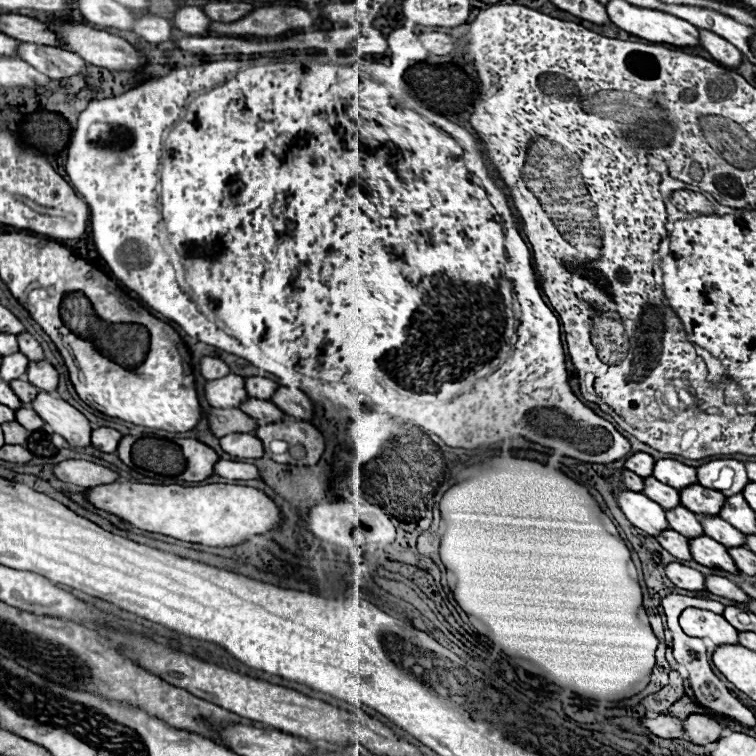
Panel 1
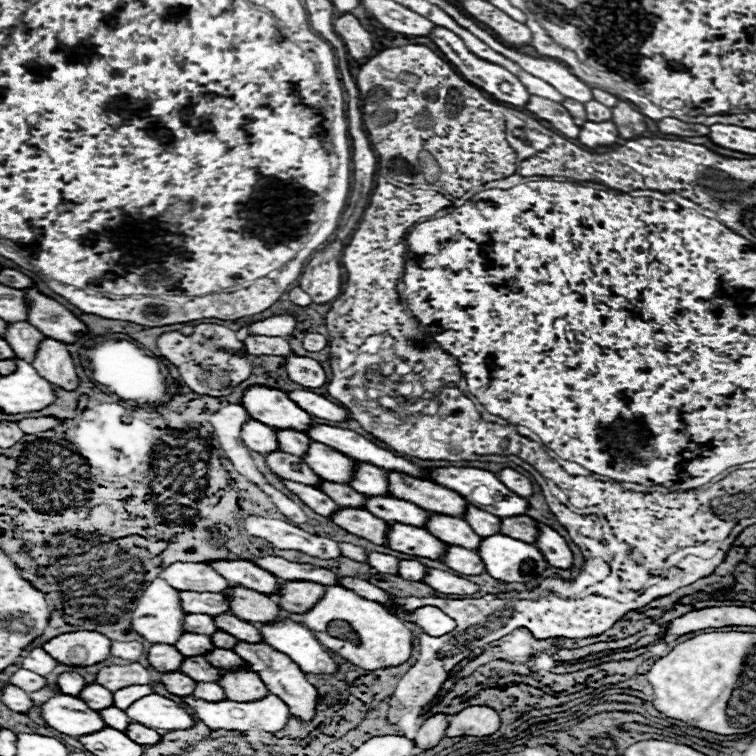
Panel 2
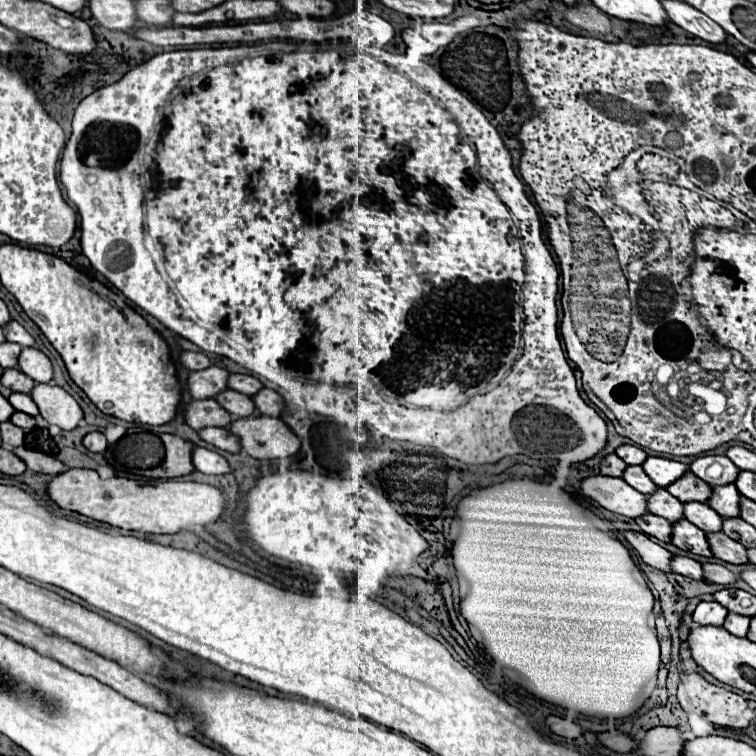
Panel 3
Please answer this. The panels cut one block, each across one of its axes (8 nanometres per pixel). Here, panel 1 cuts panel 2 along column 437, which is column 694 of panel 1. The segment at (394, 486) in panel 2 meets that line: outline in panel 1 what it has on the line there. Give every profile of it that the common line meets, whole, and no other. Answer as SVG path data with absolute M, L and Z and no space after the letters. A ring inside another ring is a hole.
M700 484L696 486L686 486L680 492L682 506L692 510L694 514L706 514L706 516L716 516L718 510L722 510L726 496L720 494L718 490L708 490Z

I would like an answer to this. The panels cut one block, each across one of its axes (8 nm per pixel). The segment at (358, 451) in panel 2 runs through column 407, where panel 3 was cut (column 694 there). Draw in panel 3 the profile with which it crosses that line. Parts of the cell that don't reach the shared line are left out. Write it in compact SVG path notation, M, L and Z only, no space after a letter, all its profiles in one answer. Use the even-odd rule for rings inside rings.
M702 456L690 464L690 470L710 486L732 484L740 472L726 456Z

